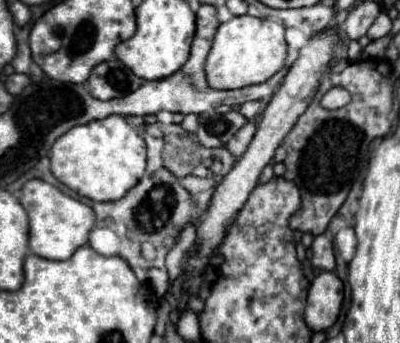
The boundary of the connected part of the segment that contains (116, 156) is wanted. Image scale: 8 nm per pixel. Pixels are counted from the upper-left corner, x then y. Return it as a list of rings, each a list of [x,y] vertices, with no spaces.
[[[108,116],[62,134],[50,150],[52,174],[58,182],[96,202],[122,198],[142,176],[146,168],[146,144],[124,116]]]

